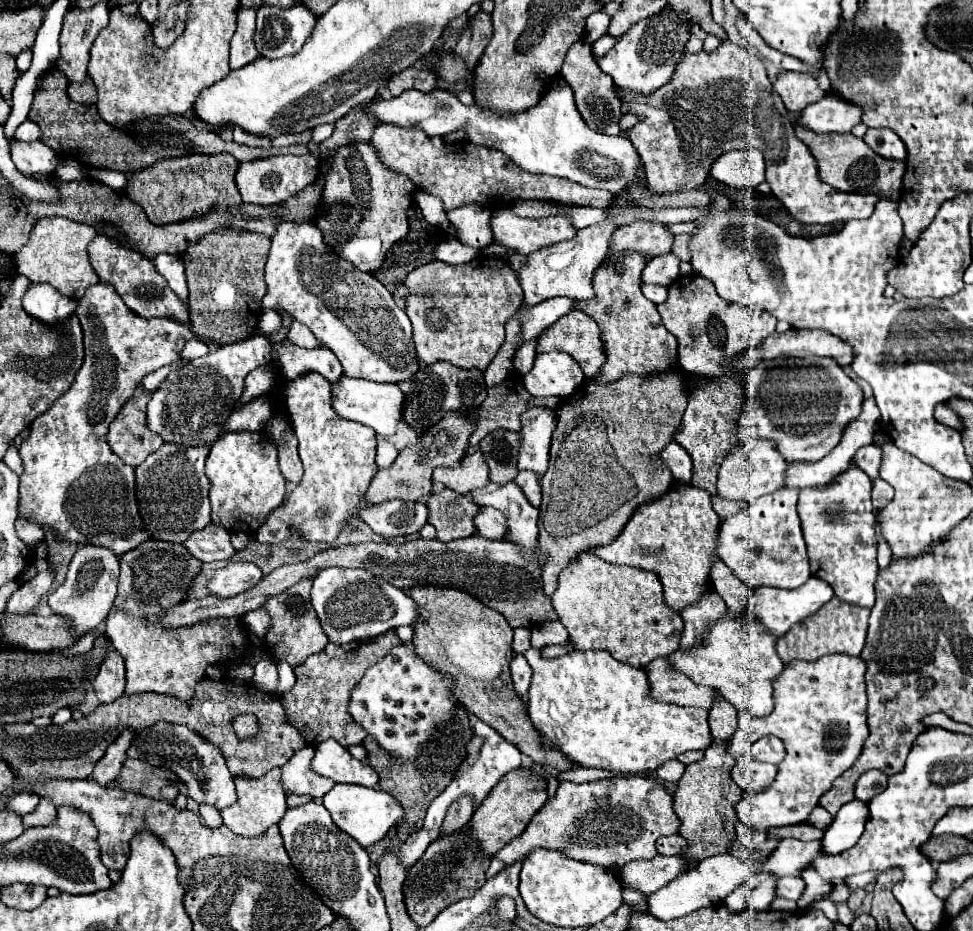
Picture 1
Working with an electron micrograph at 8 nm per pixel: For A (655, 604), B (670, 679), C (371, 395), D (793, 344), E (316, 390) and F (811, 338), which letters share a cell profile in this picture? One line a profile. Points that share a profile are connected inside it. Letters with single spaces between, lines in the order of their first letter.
A
B
C
D F
E

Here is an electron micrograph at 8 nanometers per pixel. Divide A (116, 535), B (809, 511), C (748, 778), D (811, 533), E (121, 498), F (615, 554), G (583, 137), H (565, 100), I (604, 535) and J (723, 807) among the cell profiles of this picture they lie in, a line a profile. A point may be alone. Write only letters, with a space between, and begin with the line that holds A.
A E
B D
C
F
G H
I
J

